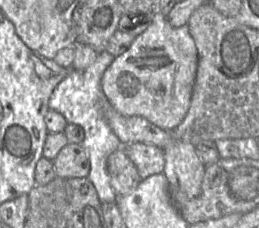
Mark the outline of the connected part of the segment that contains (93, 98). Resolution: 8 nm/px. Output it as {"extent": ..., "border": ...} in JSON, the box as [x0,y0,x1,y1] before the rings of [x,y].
{"extent":[49,50,124,203],"border":[[[103,50],[95,61],[84,70],[70,68],[68,74],[54,88],[49,98],[49,109],[61,113],[67,123],[77,124],[84,130],[82,147],[88,155],[90,171],[87,178],[94,185],[101,203],[117,203],[118,196],[111,186],[107,171],[107,158],[117,149],[124,146],[114,134],[103,116],[103,105],[107,102],[101,88],[101,77],[114,60],[114,56]]]}

